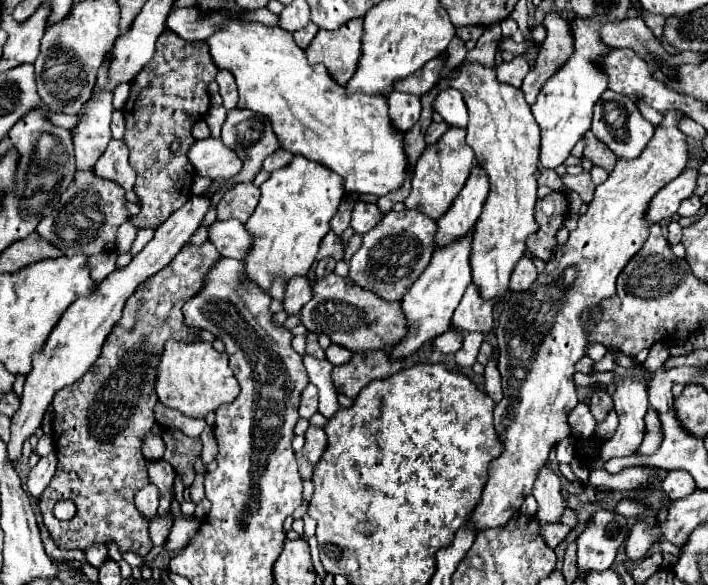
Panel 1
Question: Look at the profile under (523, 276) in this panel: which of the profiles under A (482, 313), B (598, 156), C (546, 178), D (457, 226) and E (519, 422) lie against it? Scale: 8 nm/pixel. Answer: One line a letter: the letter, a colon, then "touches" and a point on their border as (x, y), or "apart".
A: apart
B: apart
C: apart
D: apart
E: touches (527, 289)

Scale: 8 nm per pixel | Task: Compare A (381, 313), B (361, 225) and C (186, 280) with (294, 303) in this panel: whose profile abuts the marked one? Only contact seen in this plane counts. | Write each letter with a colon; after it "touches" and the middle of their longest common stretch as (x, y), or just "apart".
A: touches (309, 299)
B: apart
C: apart

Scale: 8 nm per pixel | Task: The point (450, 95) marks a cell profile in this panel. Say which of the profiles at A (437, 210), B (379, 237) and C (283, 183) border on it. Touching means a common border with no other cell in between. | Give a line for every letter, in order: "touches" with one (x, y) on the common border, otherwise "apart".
A: touches (457, 126)
B: apart
C: apart

